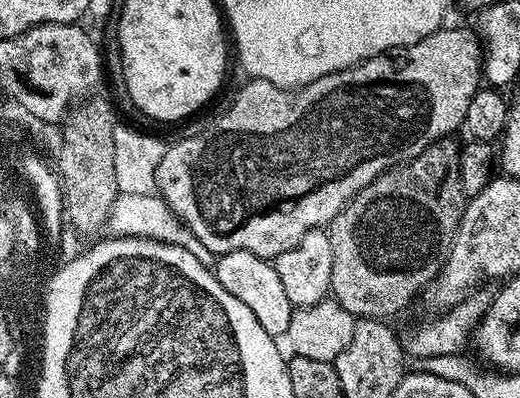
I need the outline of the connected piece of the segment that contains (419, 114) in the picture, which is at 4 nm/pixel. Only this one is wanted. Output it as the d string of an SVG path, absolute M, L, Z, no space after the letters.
M442 26L427 38L410 44L408 48L392 49L391 54L373 56L353 68L345 69L344 72L332 72L315 82L292 90L280 88L266 80L246 79L247 82L238 90L237 97L230 102L229 109L218 120L211 121L198 136L189 136L178 144L173 142L168 145L157 170L157 191L161 199L166 200L169 208L188 225L194 239L203 242L206 253L220 254L247 250L264 260L276 261L279 254L294 248L312 228L325 228L329 225L335 214L339 214L339 210L343 210L345 203L359 190L363 190L363 186L367 186L398 164L414 160L437 140L452 137L453 131L464 125L467 106L471 106L471 98L483 84L483 44L478 33L473 32L468 32L465 28Z

